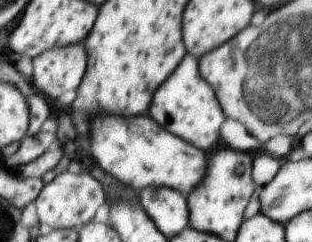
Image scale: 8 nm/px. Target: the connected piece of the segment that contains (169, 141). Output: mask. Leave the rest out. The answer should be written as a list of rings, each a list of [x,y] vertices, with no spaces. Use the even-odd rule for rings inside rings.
[[[148,116],[104,118],[104,122],[96,122],[96,134],[92,134],[90,152],[104,172],[128,184],[132,189],[166,186],[186,197],[192,188],[196,188],[202,182],[208,156],[170,132],[162,130]]]

